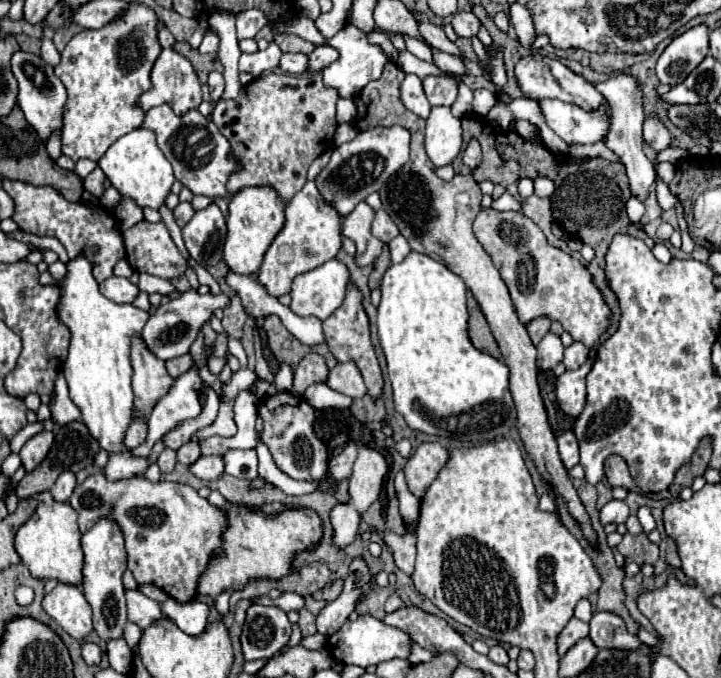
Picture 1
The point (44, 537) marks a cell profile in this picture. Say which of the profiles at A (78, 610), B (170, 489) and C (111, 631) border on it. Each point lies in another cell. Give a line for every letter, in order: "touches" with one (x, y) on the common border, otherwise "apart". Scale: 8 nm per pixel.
A: touches (70, 584)
B: touches (76, 518)
C: touches (83, 559)

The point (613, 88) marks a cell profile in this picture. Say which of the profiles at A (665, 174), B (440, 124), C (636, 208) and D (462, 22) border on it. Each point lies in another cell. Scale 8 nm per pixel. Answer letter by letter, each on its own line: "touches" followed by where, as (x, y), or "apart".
A: touches (654, 170)
B: apart
C: touches (637, 199)
D: apart

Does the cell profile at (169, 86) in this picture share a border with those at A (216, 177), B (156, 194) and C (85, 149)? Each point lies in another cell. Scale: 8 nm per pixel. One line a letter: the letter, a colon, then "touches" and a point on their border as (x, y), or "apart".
A: touches (172, 109)
B: apart
C: touches (150, 82)

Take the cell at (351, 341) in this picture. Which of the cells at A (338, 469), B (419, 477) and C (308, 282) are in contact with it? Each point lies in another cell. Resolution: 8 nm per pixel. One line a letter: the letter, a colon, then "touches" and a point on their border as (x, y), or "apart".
A: apart
B: apart
C: touches (339, 305)

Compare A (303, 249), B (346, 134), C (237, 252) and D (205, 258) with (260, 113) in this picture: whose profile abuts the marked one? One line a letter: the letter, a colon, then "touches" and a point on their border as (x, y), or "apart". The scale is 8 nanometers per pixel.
A: touches (296, 192)
B: touches (333, 135)
C: touches (259, 185)
D: apart

